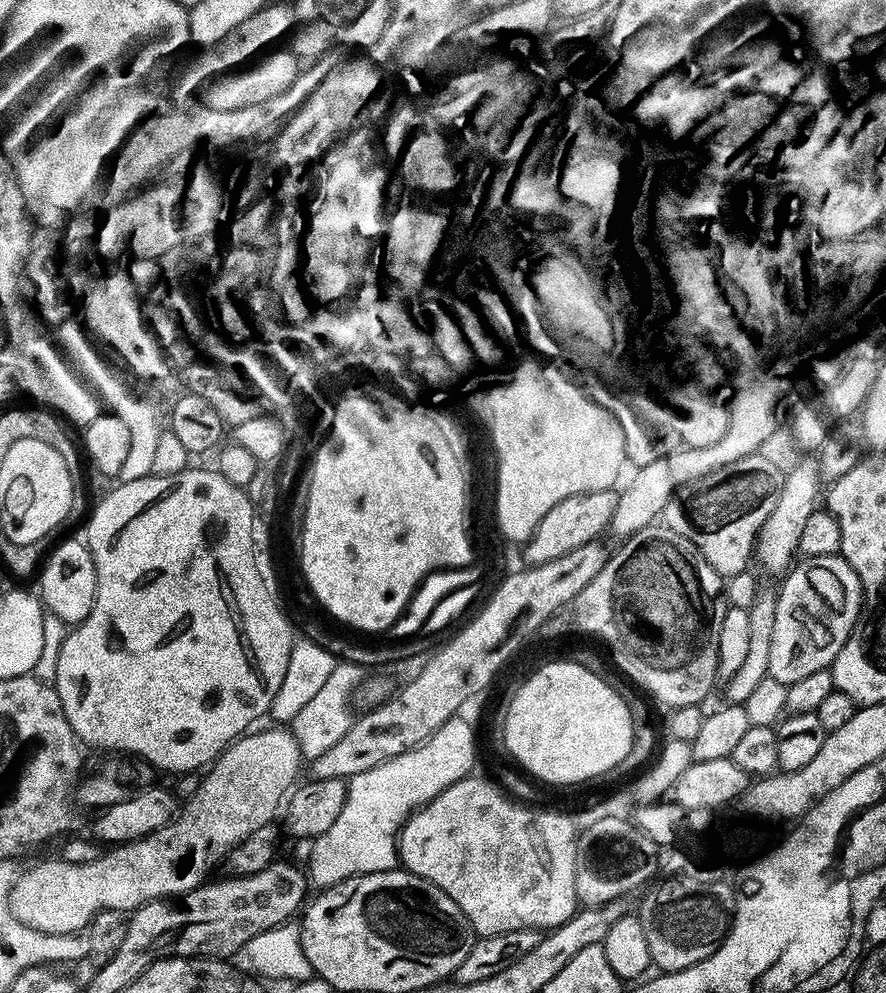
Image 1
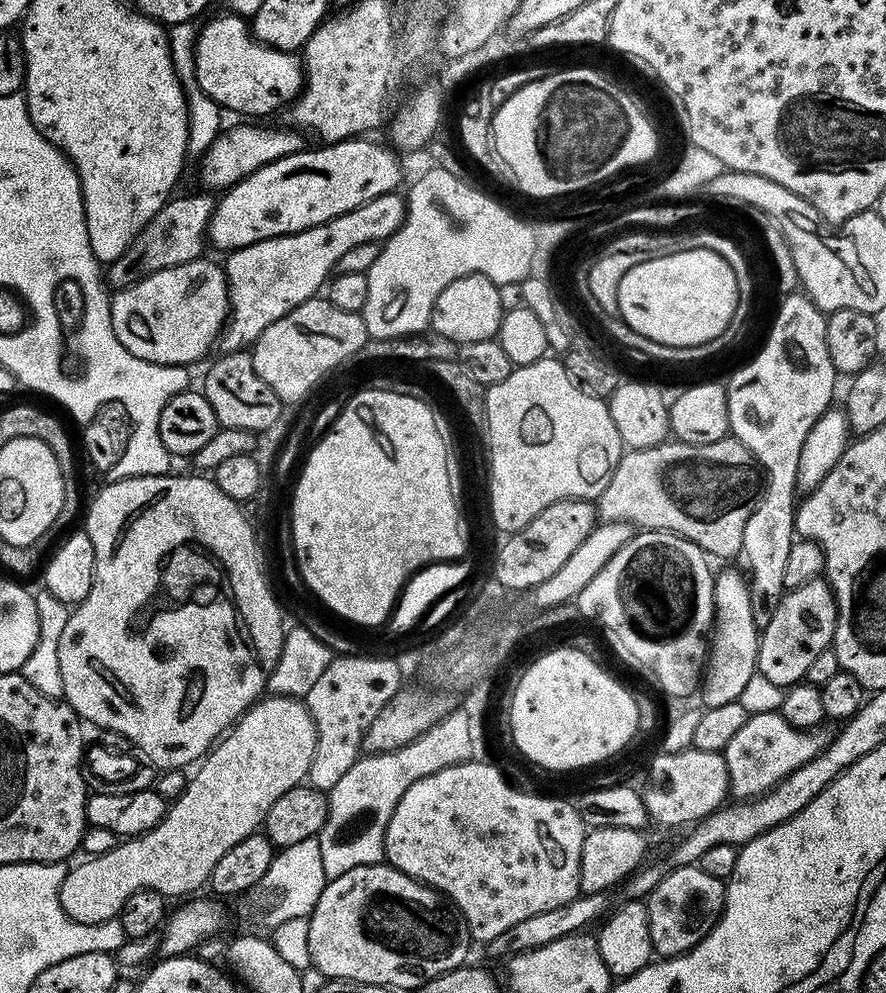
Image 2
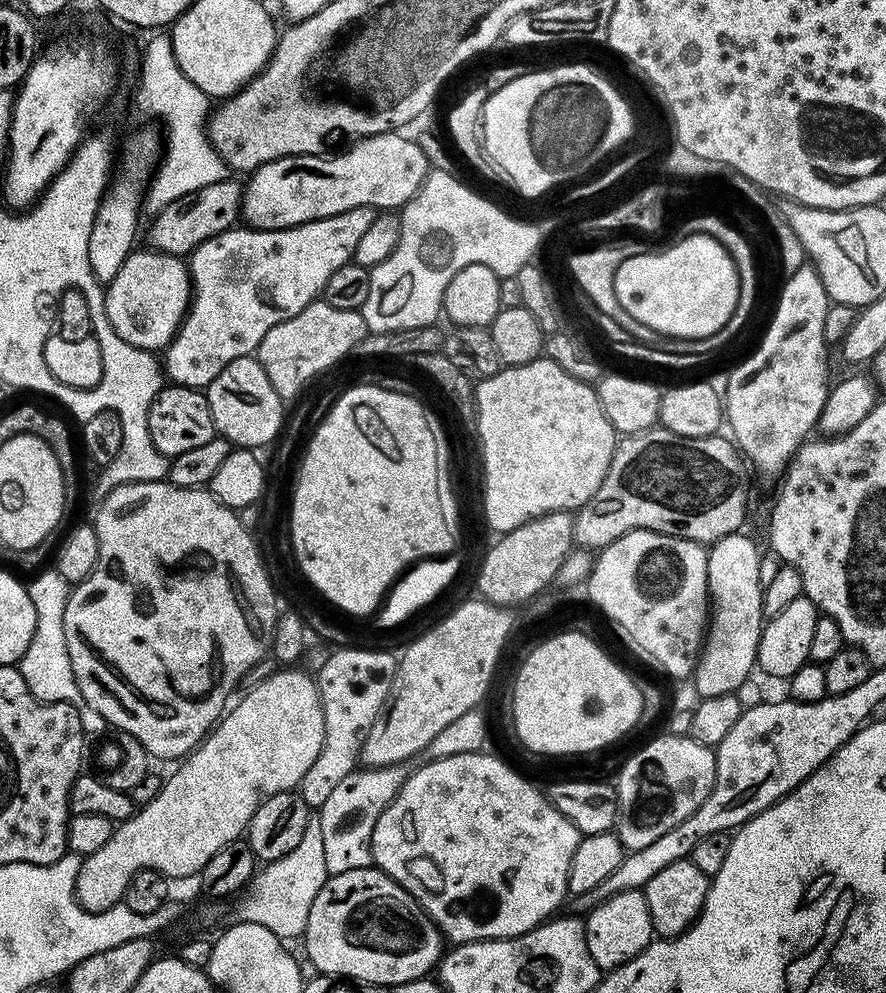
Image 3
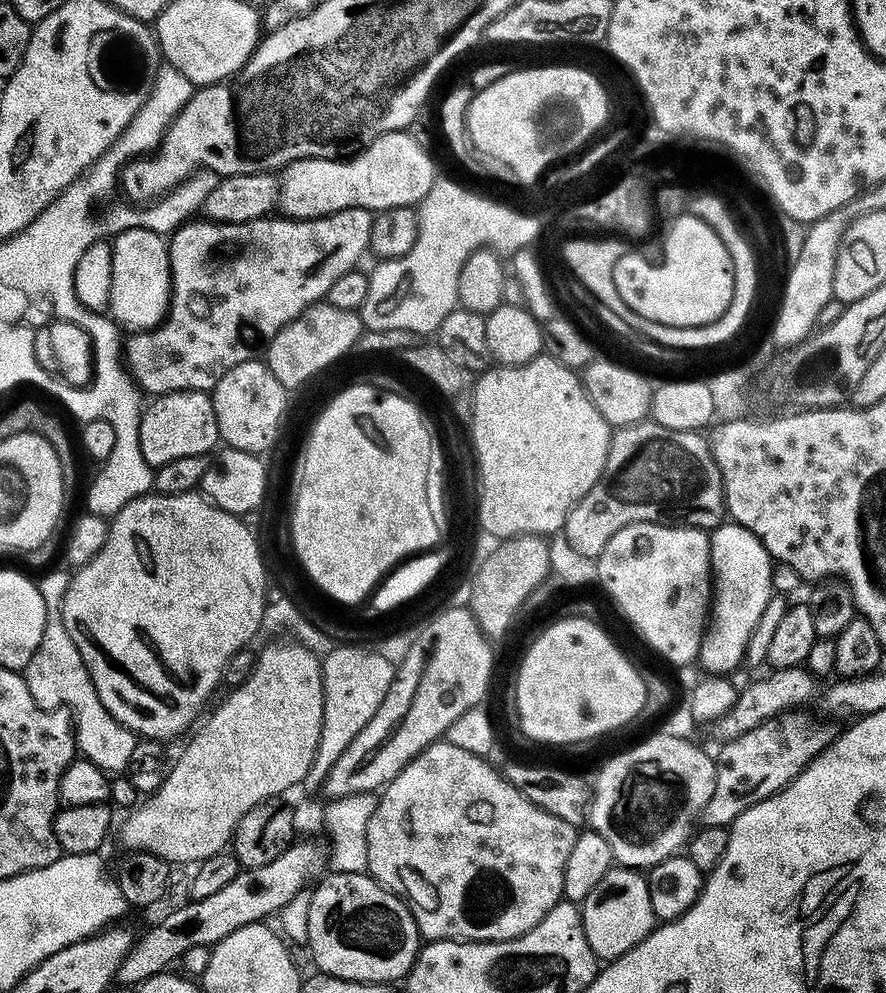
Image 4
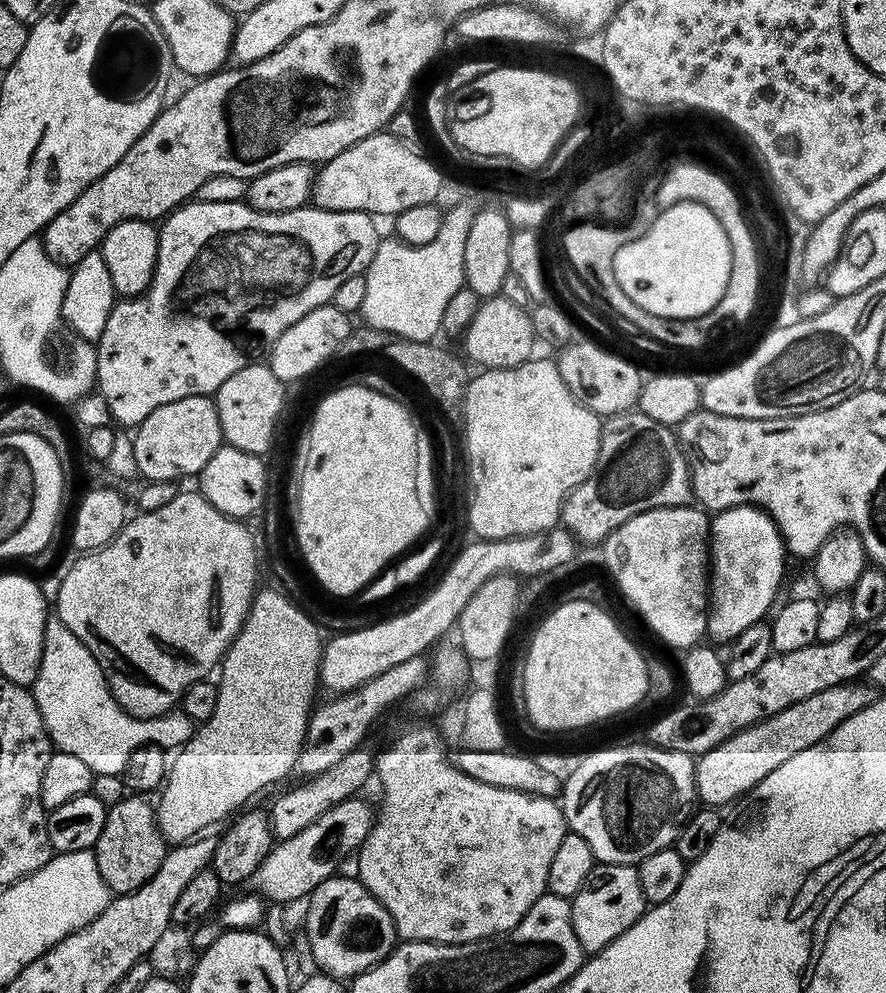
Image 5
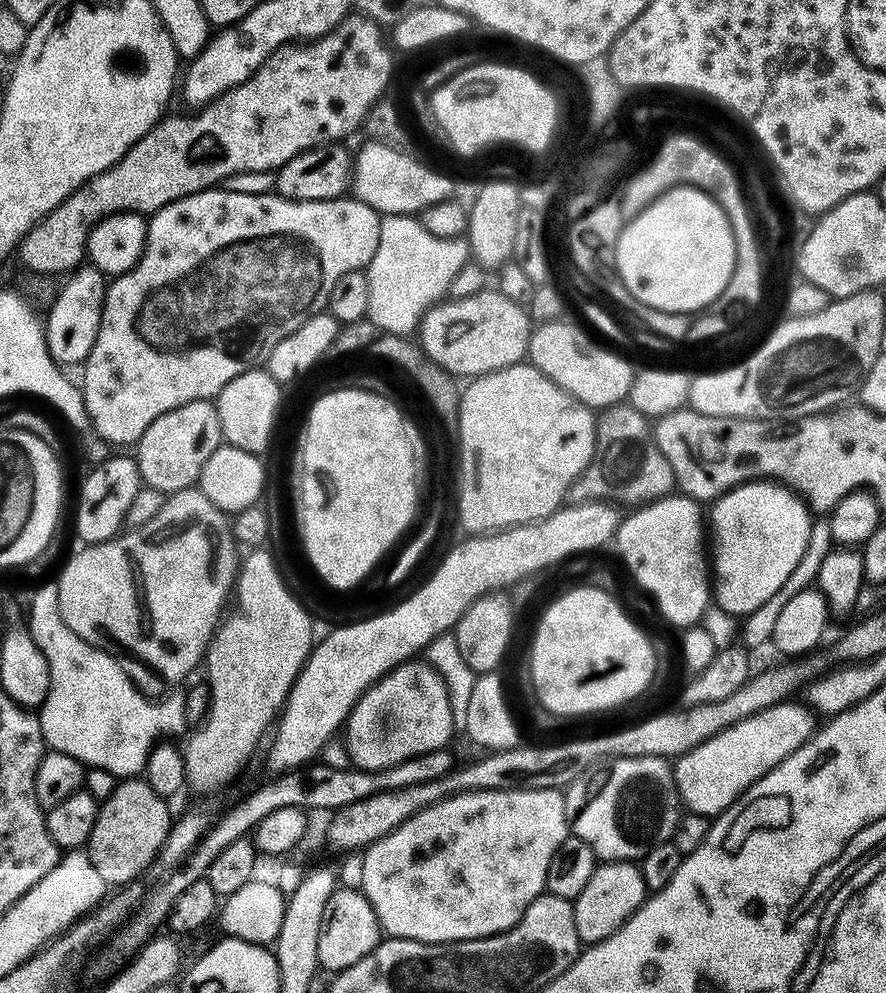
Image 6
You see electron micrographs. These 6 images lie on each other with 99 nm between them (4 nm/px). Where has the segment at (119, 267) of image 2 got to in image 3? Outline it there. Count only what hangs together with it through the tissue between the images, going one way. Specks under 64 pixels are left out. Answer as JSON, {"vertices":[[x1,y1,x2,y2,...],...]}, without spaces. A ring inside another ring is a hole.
{"vertices":[[229,178,222,182,214,182,214,186,202,186,202,190,194,190,194,194,186,194,163,212,155,213,152,229,148,232,148,240,153,249,181,258,191,257,193,250,202,246,210,238,225,232,241,219,244,203,244,190,241,181]]}

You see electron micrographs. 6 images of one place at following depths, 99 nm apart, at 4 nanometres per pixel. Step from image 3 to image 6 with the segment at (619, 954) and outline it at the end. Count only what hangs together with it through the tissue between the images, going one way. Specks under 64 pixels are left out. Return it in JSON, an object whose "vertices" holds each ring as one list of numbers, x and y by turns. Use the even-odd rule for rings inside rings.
{"vertices":[[626,860,597,863,590,882,586,882,582,894,572,901,574,926,581,945,591,946,610,938,643,906,649,892,639,863]]}

